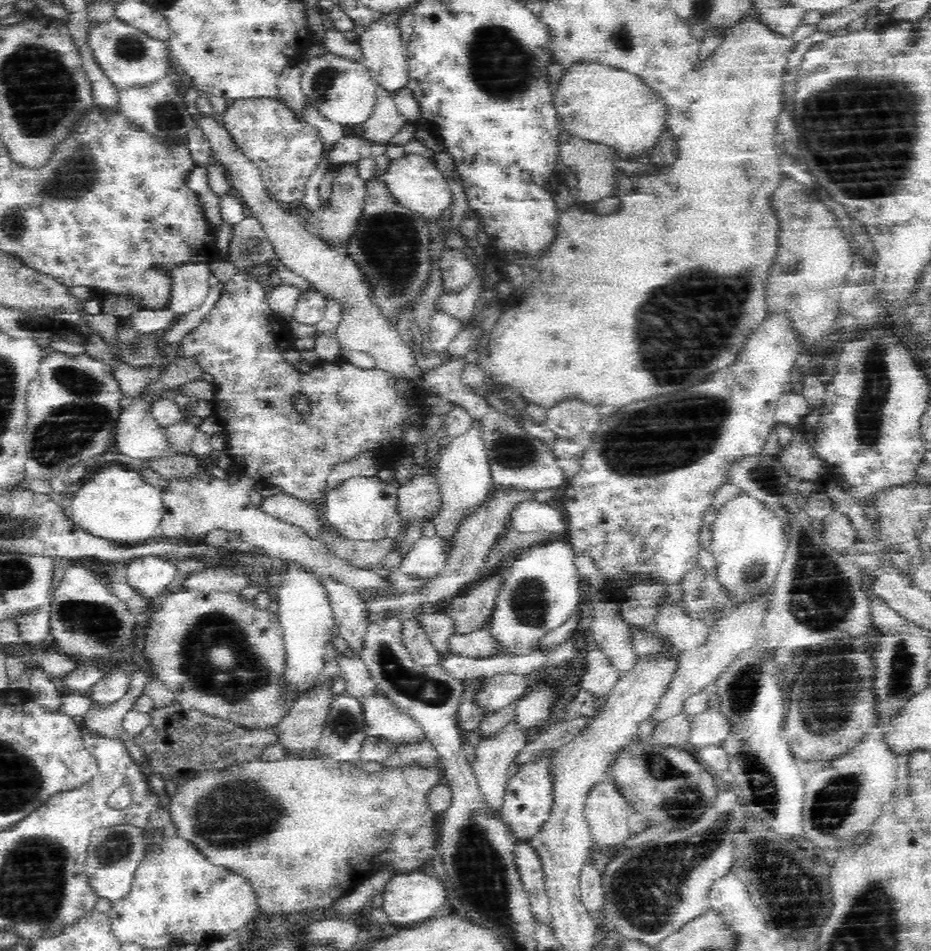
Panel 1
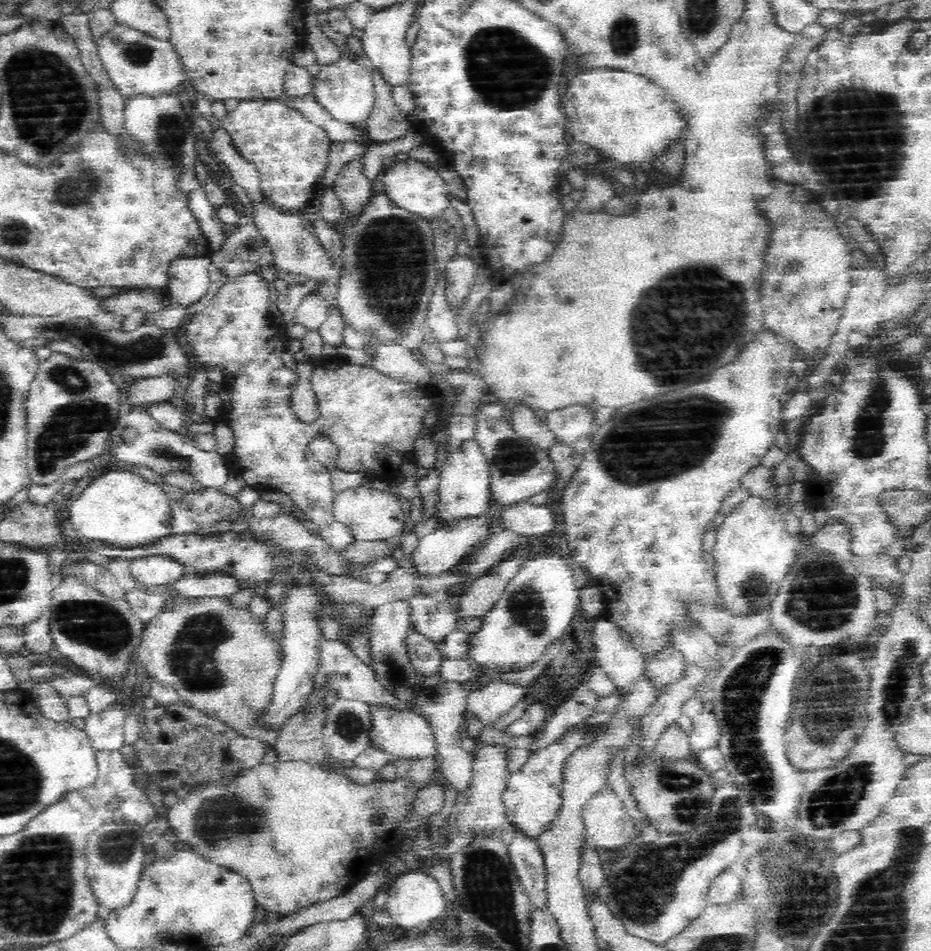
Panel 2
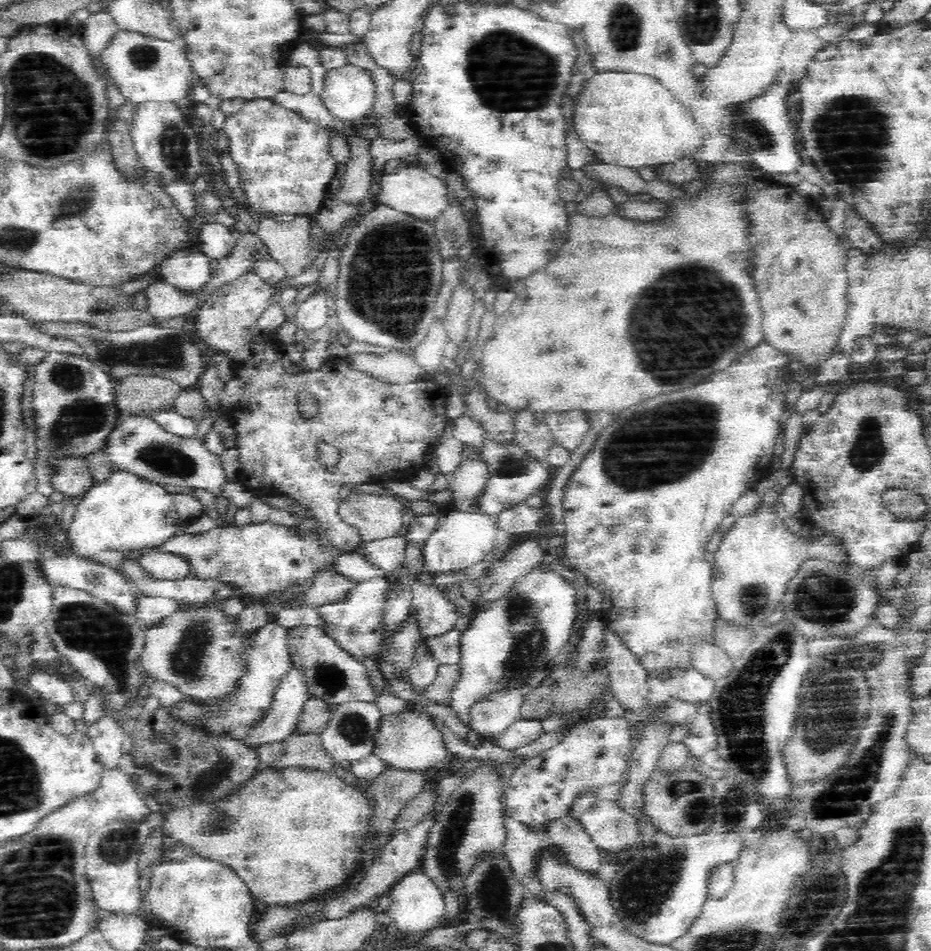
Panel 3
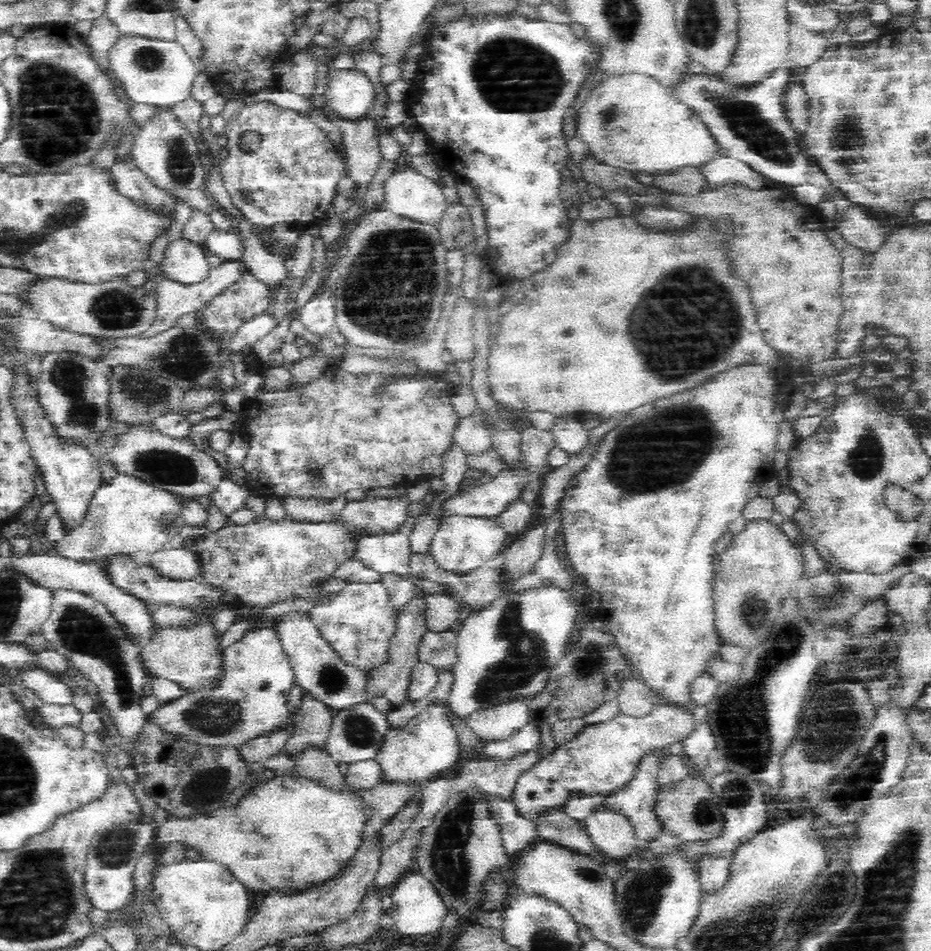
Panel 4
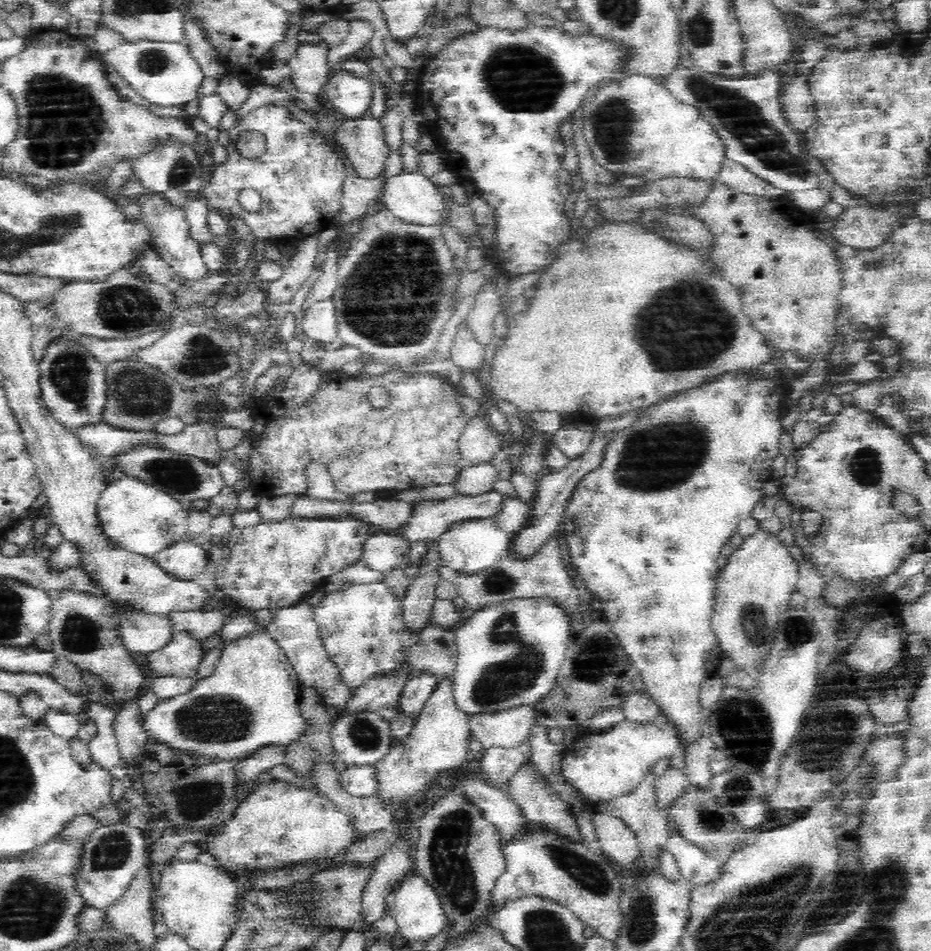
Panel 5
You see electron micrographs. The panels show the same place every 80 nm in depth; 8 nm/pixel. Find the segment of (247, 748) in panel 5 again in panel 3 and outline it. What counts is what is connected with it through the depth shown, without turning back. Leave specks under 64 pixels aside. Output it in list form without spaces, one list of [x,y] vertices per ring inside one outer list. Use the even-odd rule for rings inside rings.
[[[269,616],[267,624],[264,624],[256,632],[255,648],[244,652],[249,672],[243,679],[243,683],[240,684],[240,688],[236,690],[236,694],[232,694],[232,698],[226,698],[224,702],[218,700],[218,702],[212,702],[212,704],[197,704],[197,702],[184,698],[178,702],[177,706],[172,706],[174,717],[186,719],[190,723],[200,723],[213,736],[218,736],[218,734],[224,736],[224,734],[231,734],[232,730],[238,726],[250,726],[263,715],[263,712],[271,703],[275,686],[290,668],[289,628],[284,628],[282,624],[276,622],[274,616]]]

